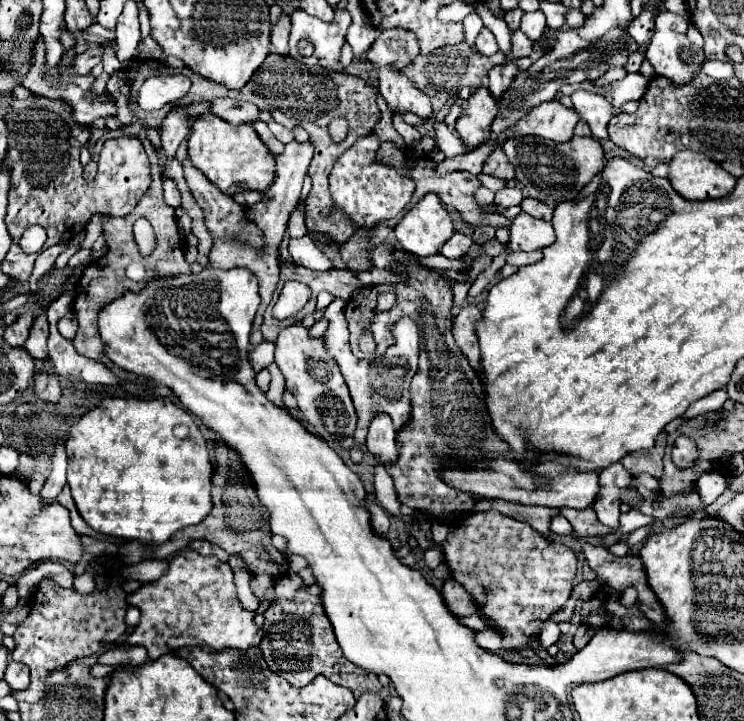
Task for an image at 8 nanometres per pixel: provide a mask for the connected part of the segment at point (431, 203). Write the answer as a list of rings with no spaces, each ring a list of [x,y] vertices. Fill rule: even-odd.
[[[426,194],[414,208],[406,212],[406,216],[396,224],[394,236],[398,238],[398,244],[402,250],[408,250],[416,256],[434,256],[442,250],[442,246],[448,242],[448,238],[454,234],[452,218],[444,204],[440,204],[438,194]]]

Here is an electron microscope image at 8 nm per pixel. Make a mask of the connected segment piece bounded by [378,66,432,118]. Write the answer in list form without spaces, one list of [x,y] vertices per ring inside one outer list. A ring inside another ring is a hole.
[[[392,66],[380,68],[378,82],[380,82],[378,84],[380,94],[388,102],[392,114],[398,114],[404,110],[410,110],[422,118],[432,114],[430,98],[422,90],[418,90],[402,70],[396,70]]]

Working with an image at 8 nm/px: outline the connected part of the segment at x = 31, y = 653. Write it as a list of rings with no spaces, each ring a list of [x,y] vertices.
[[[46,578],[40,582],[38,592],[30,600],[30,616],[18,626],[14,632],[16,648],[12,652],[12,660],[18,660],[30,668],[32,682],[24,692],[12,694],[18,702],[36,702],[44,692],[44,678],[52,674],[52,670],[60,670],[60,666],[68,666],[78,662],[80,658],[90,658],[106,648],[110,648],[124,632],[126,632],[126,610],[128,610],[128,594],[114,582],[106,590],[94,590],[90,594],[78,594],[74,588],[60,588],[54,580]]]

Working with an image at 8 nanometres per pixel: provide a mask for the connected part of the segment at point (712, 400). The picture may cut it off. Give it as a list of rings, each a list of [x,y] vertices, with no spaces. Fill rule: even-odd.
[[[726,390],[712,392],[712,394],[708,394],[704,400],[694,402],[694,404],[690,406],[690,410],[688,410],[688,412],[684,412],[684,416],[686,416],[686,418],[694,418],[694,416],[698,416],[698,414],[716,412],[716,410],[720,410],[720,408],[722,408],[722,404],[726,402],[726,398],[728,398]]]

